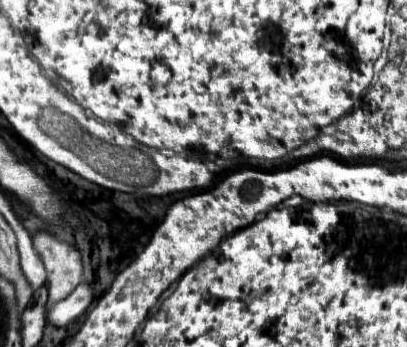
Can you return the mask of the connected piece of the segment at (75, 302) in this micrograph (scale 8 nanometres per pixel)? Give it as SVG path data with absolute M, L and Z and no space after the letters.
M82 282L80 286L74 288L70 296L60 300L48 312L48 324L52 324L54 328L64 328L66 324L74 322L80 314L84 314L90 304L92 304L92 288L86 282Z

